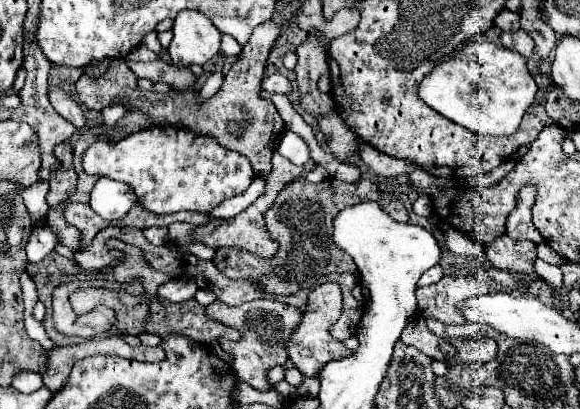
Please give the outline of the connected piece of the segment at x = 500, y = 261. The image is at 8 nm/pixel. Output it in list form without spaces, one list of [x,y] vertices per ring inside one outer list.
[[[506,233],[498,235],[494,241],[486,243],[486,255],[492,261],[492,265],[500,267],[500,269],[510,269],[512,273],[516,273],[520,279],[534,279],[536,271],[532,261],[536,259],[536,245],[522,239],[516,241],[512,237],[508,237]]]

